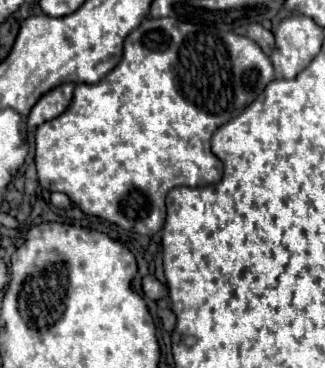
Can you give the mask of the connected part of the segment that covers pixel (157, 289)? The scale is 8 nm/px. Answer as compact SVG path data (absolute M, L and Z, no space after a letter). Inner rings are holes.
M148 274L148 276L142 278L142 292L144 292L148 298L158 300L158 298L166 296L166 286L162 286L152 274Z

